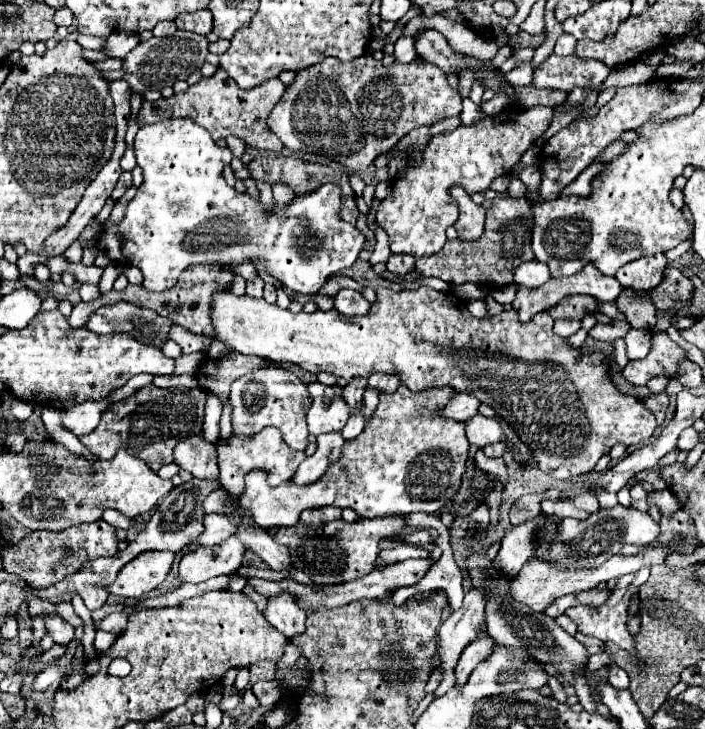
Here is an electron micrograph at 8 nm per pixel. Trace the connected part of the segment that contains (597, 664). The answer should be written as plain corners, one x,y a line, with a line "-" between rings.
600,651
594,655
592,655
588,660
588,670
589,671
597,671
605,665
610,664
610,659
605,651

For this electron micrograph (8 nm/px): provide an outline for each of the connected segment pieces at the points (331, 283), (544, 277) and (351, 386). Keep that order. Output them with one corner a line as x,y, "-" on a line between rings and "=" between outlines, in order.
337,275
328,279
325,286
321,288
321,294
323,294
323,296
335,296
335,294
337,294
339,290
343,290
343,288
353,288
353,290
361,292
361,290
363,290
363,284
351,280
348,276
=
531,260
527,264
521,264
515,270
515,284
525,286
525,288
539,288
551,278
547,264
539,260
=
351,380
343,388
343,398
351,410
351,414
357,414
357,410
363,406
363,392
365,392
367,380

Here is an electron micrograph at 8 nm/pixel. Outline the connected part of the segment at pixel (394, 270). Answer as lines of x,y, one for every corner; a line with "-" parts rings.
391,254
389,260
387,260
387,270
393,276
399,276
399,278
409,274
413,268
415,268
415,258
413,256
395,256
395,254

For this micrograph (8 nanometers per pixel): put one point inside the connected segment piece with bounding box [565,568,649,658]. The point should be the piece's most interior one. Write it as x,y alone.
608,622

